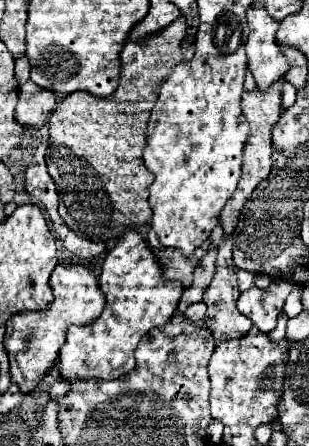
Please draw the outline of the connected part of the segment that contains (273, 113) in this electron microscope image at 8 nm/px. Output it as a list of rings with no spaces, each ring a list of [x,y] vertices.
[[[281,82],[271,84],[263,92],[257,88],[253,92],[243,92],[243,114],[251,124],[251,132],[249,132],[249,138],[243,148],[243,172],[241,172],[239,186],[237,186],[235,194],[227,200],[225,208],[221,210],[221,226],[225,228],[225,232],[233,232],[243,204],[247,202],[251,192],[257,188],[257,184],[269,176],[269,170],[271,170],[271,128],[275,126],[275,122],[281,116]]]

